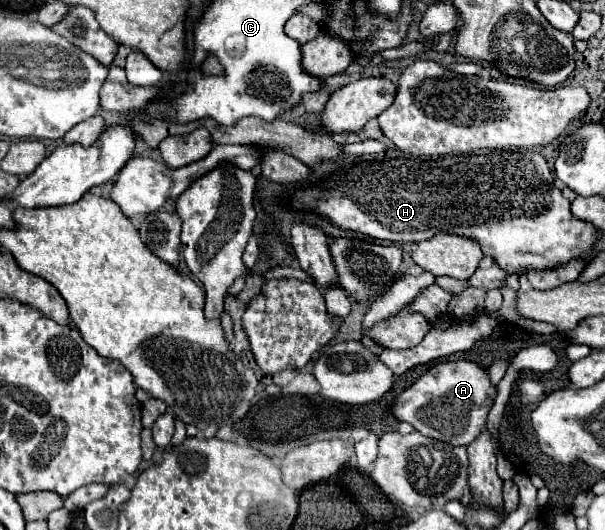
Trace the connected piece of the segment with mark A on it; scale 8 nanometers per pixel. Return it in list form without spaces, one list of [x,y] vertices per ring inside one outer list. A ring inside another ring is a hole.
[[[444,361],[444,363],[436,363],[432,369],[428,369],[414,385],[410,385],[404,393],[400,393],[394,403],[392,403],[392,415],[398,421],[410,423],[418,433],[450,443],[454,447],[460,445],[470,445],[484,429],[486,425],[486,417],[488,411],[494,405],[494,397],[496,397],[496,387],[490,383],[490,377],[484,369],[480,369],[476,363],[472,361]]]

